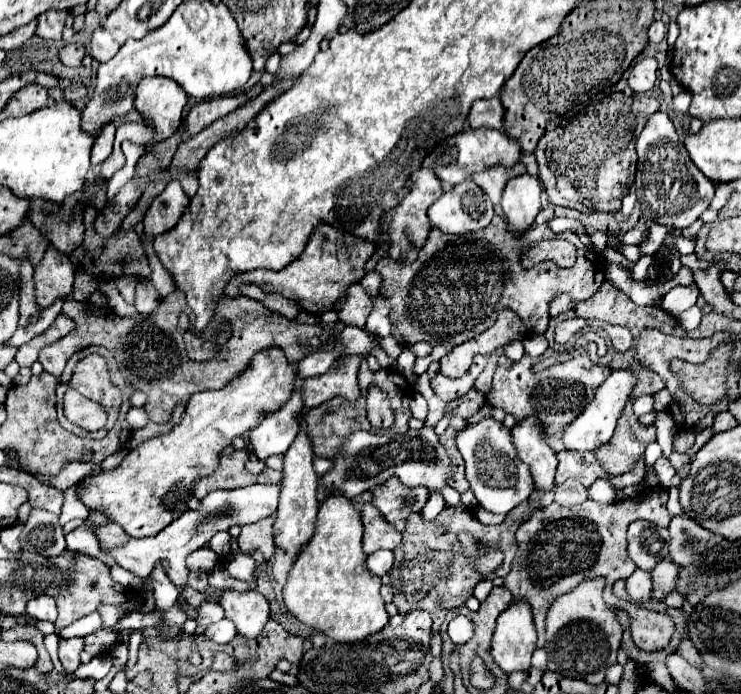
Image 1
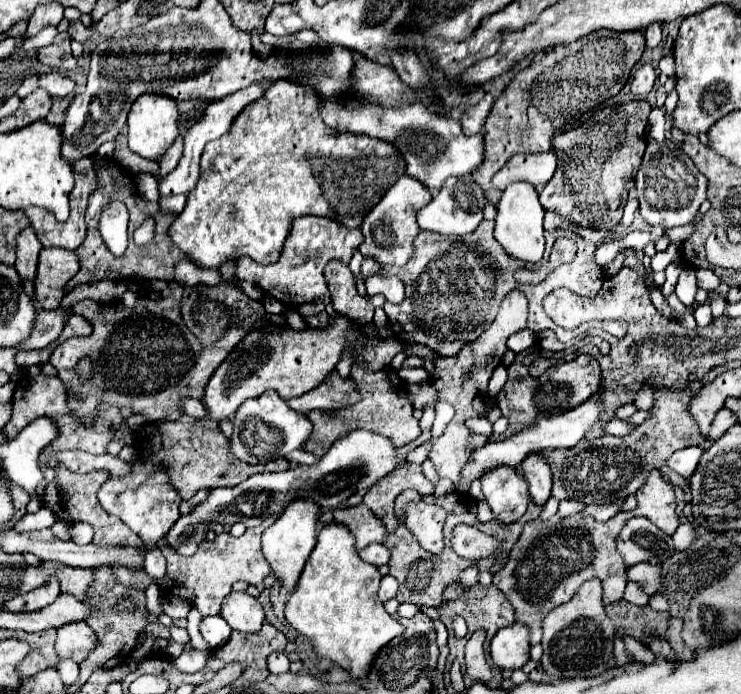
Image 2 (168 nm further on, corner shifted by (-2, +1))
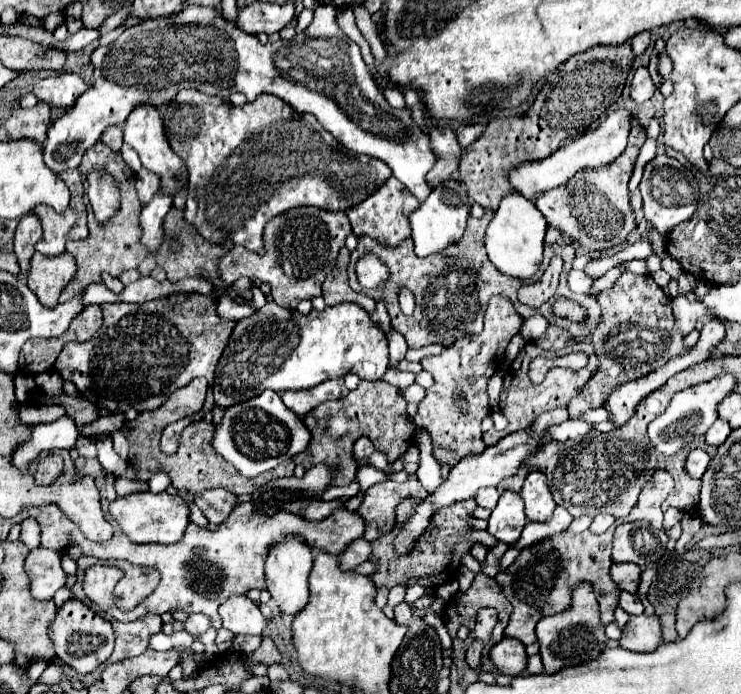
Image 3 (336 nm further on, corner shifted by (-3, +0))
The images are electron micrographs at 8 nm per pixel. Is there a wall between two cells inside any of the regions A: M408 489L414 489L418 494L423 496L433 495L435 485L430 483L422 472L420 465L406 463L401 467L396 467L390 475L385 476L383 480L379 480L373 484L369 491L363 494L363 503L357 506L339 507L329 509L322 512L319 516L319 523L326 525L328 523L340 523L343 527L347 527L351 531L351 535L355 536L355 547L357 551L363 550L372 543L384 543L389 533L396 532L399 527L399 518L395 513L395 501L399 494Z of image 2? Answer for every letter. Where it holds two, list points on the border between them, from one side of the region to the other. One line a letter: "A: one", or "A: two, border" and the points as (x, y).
A: two, border (363, 502), (383, 524), (388, 533)

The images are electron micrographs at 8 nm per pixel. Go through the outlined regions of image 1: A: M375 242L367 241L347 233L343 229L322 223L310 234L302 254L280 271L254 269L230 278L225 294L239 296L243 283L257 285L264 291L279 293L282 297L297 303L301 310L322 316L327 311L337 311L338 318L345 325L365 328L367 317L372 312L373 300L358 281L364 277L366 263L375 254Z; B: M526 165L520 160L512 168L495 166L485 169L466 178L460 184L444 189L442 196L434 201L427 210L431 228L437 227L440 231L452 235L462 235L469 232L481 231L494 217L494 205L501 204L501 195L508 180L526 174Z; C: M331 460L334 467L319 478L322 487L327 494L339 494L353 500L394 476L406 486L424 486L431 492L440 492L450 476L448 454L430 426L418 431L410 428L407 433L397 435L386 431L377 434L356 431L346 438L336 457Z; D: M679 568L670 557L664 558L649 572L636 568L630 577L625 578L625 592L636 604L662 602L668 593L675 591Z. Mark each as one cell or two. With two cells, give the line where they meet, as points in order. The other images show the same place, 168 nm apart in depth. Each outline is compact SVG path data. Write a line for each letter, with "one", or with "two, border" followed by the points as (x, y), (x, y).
A: two, border (357, 282), (354, 282), (345, 290), (344, 300), (337, 311)
B: two, border (470, 178), (491, 200), (493, 205)
C: one
D: two, border (649, 572), (648, 574), (651, 577), (650, 597), (652, 600)

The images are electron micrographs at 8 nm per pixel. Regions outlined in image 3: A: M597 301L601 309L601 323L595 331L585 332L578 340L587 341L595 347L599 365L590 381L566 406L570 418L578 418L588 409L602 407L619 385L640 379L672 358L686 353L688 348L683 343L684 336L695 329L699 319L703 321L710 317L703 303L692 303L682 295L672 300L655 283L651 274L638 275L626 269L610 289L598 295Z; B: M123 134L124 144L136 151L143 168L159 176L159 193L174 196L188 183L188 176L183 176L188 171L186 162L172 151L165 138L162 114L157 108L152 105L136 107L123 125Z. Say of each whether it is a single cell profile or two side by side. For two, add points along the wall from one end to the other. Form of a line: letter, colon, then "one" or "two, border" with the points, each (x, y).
A: two, border (672, 300), (673, 322), (683, 336)
B: one

